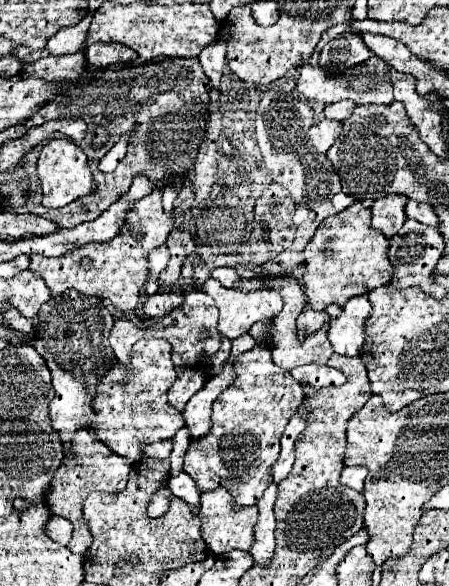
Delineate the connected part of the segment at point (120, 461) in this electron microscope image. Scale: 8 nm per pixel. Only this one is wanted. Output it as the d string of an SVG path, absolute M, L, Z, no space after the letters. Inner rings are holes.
M80 429L74 435L74 457L64 457L64 463L58 467L54 481L50 485L50 495L48 495L48 505L52 513L72 521L74 525L74 535L68 543L70 551L88 551L88 547L92 545L92 533L82 515L82 505L88 493L92 491L114 493L118 489L124 489L128 481L128 473L130 473L130 461L126 461L124 457L118 457L102 441L98 441L92 429Z

